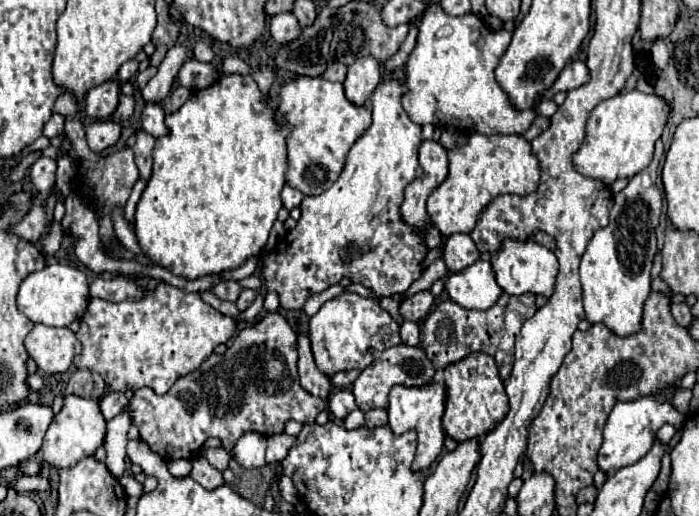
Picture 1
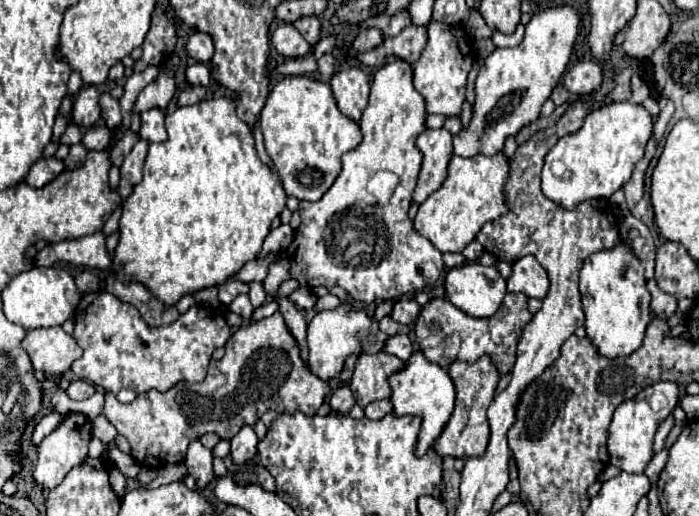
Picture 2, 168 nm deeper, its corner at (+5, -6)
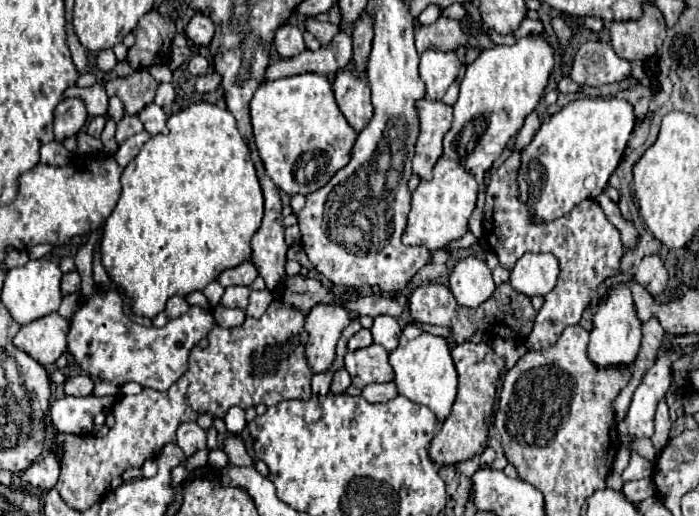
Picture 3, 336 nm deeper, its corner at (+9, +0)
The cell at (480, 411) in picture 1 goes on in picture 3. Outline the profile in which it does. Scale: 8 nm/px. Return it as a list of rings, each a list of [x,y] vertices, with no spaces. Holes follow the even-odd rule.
[[[465,342],[457,344],[451,350],[453,362],[459,372],[459,392],[455,398],[455,404],[451,408],[451,414],[441,424],[439,432],[429,444],[429,458],[439,466],[453,466],[459,462],[465,462],[477,454],[483,454],[487,442],[489,442],[489,426],[487,418],[495,412],[495,396],[497,396],[497,382],[499,374],[505,366],[505,358],[497,356],[491,346],[479,342]]]

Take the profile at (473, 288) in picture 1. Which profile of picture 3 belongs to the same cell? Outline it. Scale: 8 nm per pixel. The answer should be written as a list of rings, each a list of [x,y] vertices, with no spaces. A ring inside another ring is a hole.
[[[465,258],[455,264],[449,276],[449,288],[461,306],[477,308],[495,290],[489,266],[479,258]]]

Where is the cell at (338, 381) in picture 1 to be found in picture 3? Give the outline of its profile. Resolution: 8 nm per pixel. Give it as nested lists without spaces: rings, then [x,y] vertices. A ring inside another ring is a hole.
[[[361,328],[355,336],[349,338],[349,344],[347,348],[349,350],[357,350],[357,348],[365,348],[365,346],[371,346],[373,344],[373,338],[371,338],[371,332],[367,328]]]

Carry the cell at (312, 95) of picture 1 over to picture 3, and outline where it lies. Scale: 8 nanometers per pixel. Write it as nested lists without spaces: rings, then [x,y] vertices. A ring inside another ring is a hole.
[[[307,72],[263,82],[253,94],[249,108],[253,136],[265,172],[289,196],[317,192],[351,160],[357,132],[341,114],[327,76]]]

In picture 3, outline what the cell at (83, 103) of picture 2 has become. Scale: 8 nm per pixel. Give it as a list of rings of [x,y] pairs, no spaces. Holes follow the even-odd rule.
[[[65,98],[55,108],[55,140],[63,142],[75,136],[87,120],[85,104],[79,98]]]

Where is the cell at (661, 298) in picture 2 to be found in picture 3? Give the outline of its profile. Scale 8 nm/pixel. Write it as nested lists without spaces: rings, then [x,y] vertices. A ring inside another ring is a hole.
[[[649,254],[641,260],[641,264],[635,268],[635,278],[641,286],[645,286],[651,296],[659,298],[665,292],[665,284],[669,280],[669,270],[665,266],[665,260],[661,254]]]

